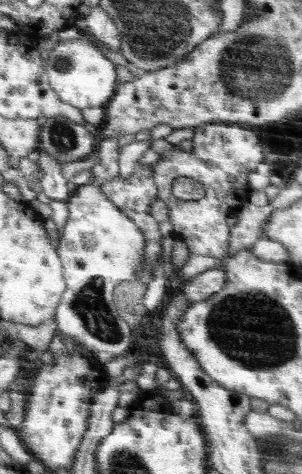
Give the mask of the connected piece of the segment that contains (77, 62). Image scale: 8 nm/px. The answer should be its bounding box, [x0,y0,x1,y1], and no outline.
[46,37,117,109]

